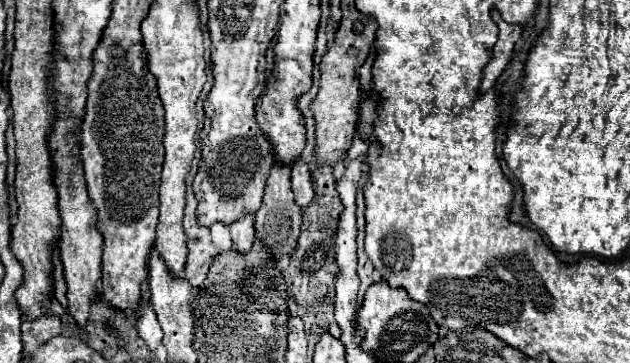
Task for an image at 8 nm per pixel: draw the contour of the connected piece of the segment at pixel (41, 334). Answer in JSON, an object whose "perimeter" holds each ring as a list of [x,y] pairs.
{"perimeter":[[[44,316],[42,320],[34,320],[30,326],[32,326],[30,330],[32,330],[32,334],[38,338],[38,342],[44,344],[44,342],[48,342],[50,338],[54,338],[56,334],[60,334],[60,330],[62,330],[62,320],[56,318],[56,316]]]}

